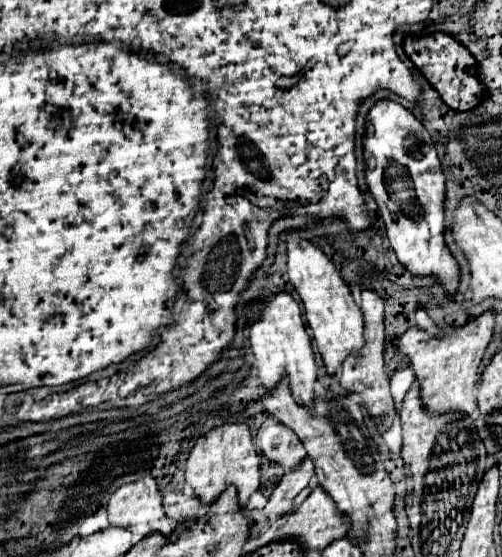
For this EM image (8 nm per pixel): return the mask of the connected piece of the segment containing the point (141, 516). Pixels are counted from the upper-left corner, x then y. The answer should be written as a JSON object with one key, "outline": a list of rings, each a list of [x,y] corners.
{"outline":[[[151,476],[141,478],[133,484],[125,484],[119,490],[115,490],[111,500],[109,500],[107,512],[109,512],[109,524],[111,526],[127,528],[127,530],[131,530],[133,534],[139,534],[139,536],[151,536],[151,534],[157,532],[157,534],[163,534],[167,538],[175,530],[175,524],[171,524],[171,520],[167,520],[167,516],[163,512],[161,492],[159,492],[155,478],[151,478]]]}

